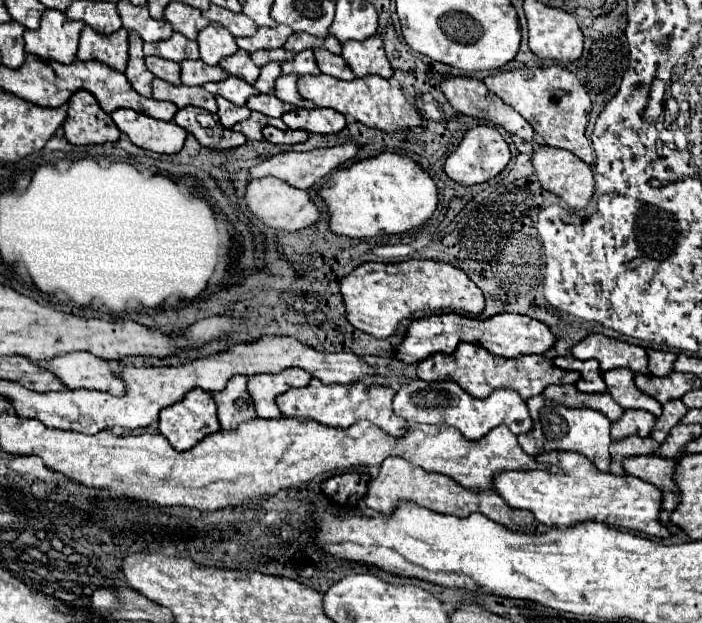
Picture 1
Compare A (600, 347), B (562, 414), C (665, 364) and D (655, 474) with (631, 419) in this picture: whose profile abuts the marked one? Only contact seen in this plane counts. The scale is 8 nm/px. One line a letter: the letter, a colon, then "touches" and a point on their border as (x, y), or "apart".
A: apart
B: touches (609, 432)
C: apart
D: apart

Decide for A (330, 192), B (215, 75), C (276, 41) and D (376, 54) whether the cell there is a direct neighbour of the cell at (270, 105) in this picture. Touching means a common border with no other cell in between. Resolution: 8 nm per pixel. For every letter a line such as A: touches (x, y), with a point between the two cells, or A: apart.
A: apart
B: apart
C: apart
D: apart

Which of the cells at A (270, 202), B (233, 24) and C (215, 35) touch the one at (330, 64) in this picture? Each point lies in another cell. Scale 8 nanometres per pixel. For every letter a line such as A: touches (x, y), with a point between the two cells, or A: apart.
A: apart
B: apart
C: apart

